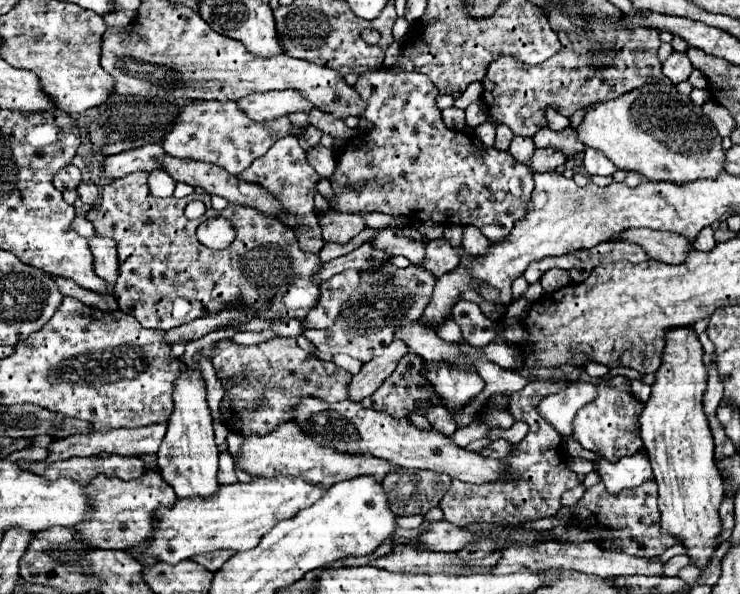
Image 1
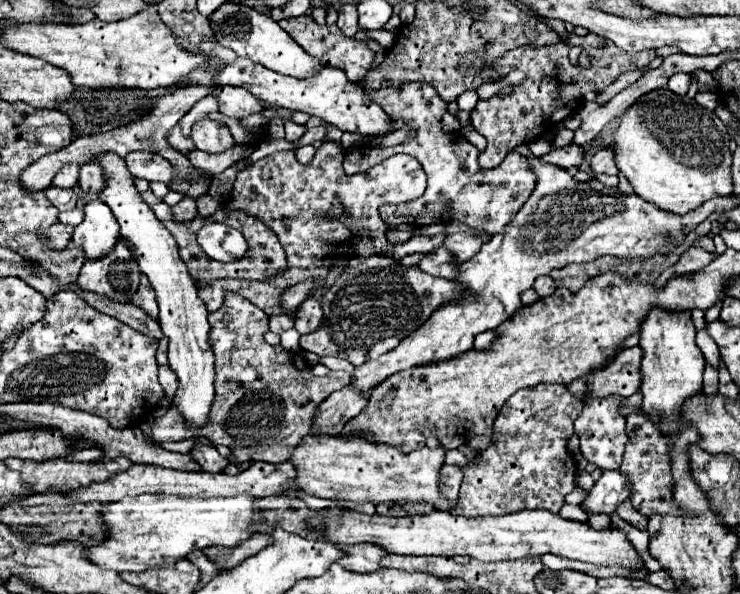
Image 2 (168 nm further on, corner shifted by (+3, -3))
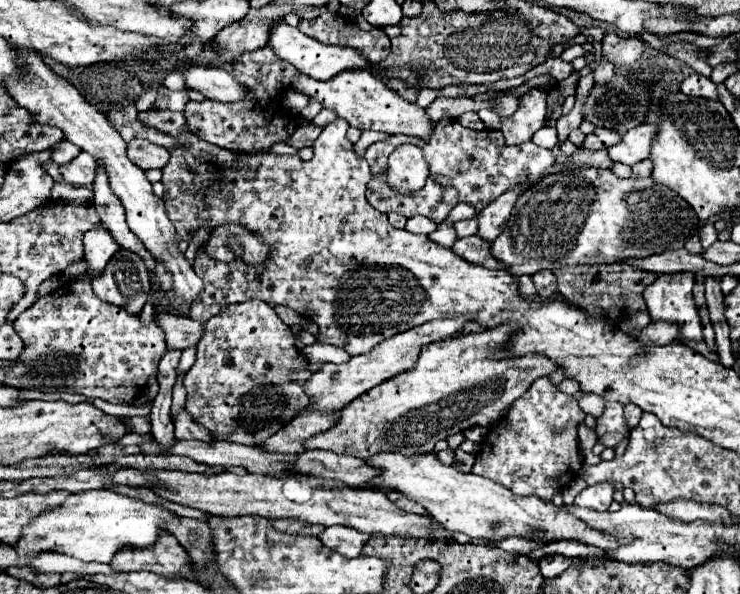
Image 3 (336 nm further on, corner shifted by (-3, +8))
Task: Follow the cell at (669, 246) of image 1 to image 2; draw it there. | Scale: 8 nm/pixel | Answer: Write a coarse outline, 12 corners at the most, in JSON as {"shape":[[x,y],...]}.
{"shape":[[689,247],[675,263],[675,273],[699,271],[713,253]]}

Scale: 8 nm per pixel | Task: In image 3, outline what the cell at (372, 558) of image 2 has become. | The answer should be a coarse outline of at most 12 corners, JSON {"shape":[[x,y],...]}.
{"shape":[[325,528],[319,540],[357,558],[369,536],[353,528]]}

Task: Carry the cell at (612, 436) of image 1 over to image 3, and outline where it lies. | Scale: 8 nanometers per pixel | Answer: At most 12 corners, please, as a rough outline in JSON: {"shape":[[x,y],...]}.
{"shape":[[607,402],[595,434],[607,448],[629,434],[623,404]]}

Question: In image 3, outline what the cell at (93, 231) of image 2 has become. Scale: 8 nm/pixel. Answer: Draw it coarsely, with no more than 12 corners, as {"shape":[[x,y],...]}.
{"shape":[[105,228],[83,238],[87,270],[79,280],[99,276],[119,250]]}

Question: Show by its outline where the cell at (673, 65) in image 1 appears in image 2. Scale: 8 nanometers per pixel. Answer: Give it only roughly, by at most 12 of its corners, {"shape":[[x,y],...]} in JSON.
{"shape":[[673,75],[669,89],[677,95],[685,95],[691,75]]}

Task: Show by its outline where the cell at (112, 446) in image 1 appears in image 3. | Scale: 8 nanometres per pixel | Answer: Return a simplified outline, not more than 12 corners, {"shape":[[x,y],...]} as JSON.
{"shape":[[261,300],[205,322],[185,410],[261,446],[309,404],[291,328]]}

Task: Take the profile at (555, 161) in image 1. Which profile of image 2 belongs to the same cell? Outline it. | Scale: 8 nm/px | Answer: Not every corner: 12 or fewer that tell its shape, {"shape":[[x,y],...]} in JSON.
{"shape":[[577,145],[551,149],[541,159],[563,169],[579,167]]}

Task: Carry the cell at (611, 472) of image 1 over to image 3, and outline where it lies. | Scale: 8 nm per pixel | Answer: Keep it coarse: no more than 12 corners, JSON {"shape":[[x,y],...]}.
{"shape":[[589,486],[575,498],[575,506],[609,510],[613,486]]}

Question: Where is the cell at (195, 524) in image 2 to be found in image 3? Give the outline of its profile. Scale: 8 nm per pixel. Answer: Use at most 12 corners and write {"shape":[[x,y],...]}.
{"shape":[[111,490],[71,494],[21,528],[25,556],[109,564],[175,514]]}

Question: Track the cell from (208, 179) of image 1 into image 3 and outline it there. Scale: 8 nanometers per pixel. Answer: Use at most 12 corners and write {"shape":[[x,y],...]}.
{"shape":[[135,138],[127,156],[141,170],[163,168],[167,150]]}

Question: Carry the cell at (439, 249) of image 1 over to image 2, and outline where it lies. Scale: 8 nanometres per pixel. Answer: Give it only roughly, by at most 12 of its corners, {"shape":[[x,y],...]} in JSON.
{"shape":[[455,233],[443,247],[455,263],[471,259],[489,235]]}

